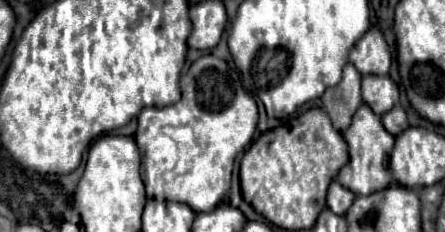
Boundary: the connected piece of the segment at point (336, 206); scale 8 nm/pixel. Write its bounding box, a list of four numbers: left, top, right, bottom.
[327,180,355,216]

